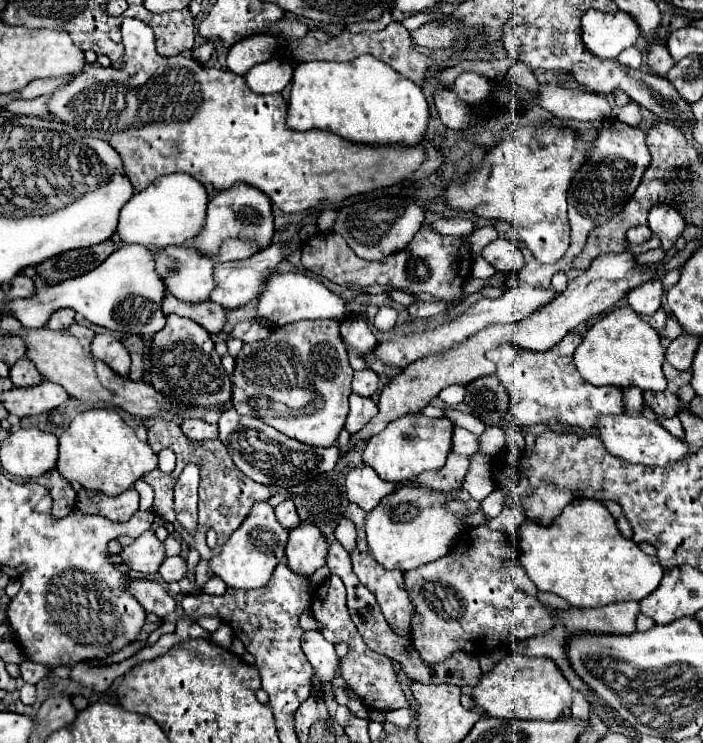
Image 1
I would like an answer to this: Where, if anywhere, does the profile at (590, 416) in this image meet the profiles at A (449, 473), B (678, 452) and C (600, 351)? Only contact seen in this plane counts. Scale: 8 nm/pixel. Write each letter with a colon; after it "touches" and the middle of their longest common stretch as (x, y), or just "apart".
A: apart
B: touches (606, 414)
C: touches (586, 378)

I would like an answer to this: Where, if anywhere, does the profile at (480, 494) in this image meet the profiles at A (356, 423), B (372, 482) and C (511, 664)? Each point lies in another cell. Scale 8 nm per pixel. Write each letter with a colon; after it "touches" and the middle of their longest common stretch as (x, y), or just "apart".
A: apart
B: apart
C: apart

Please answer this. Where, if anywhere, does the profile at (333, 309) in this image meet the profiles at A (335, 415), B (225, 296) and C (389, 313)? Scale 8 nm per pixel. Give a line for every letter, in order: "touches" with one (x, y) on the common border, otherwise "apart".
A: touches (305, 320)
B: touches (265, 285)
C: apart

